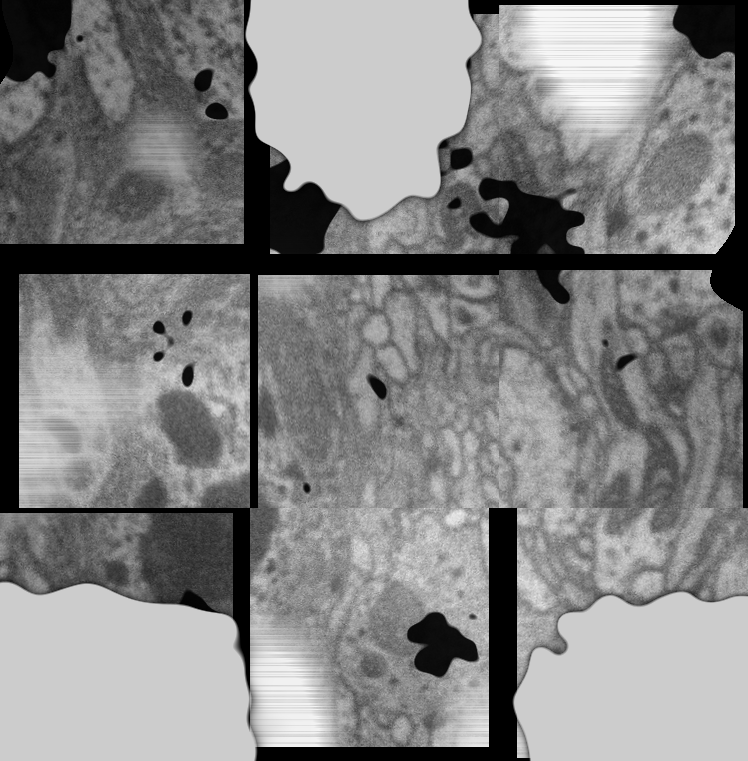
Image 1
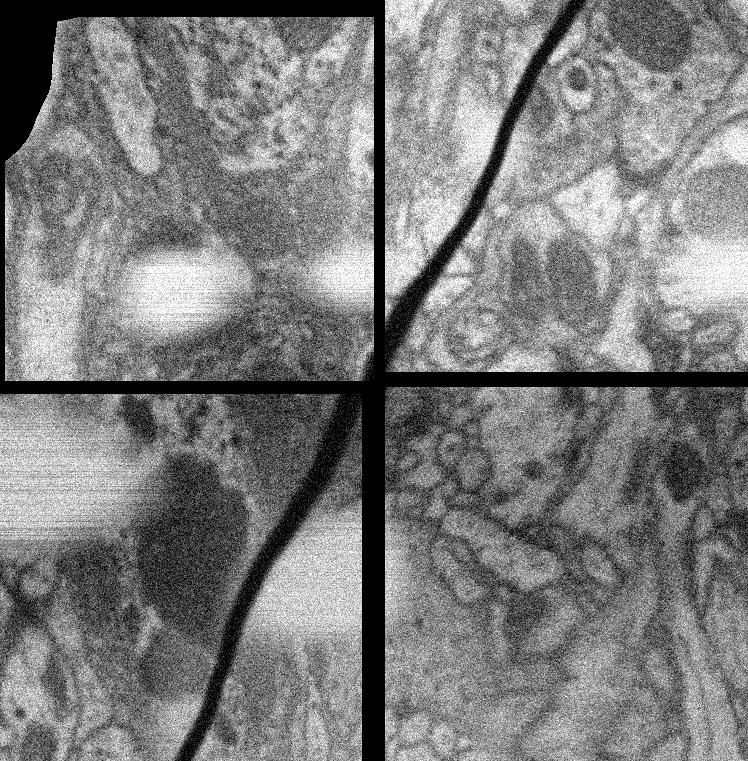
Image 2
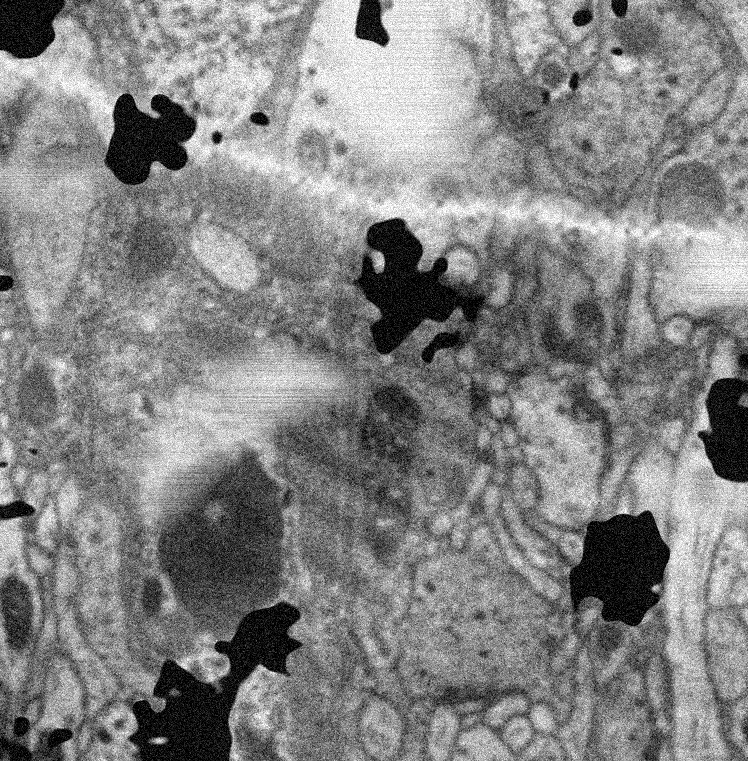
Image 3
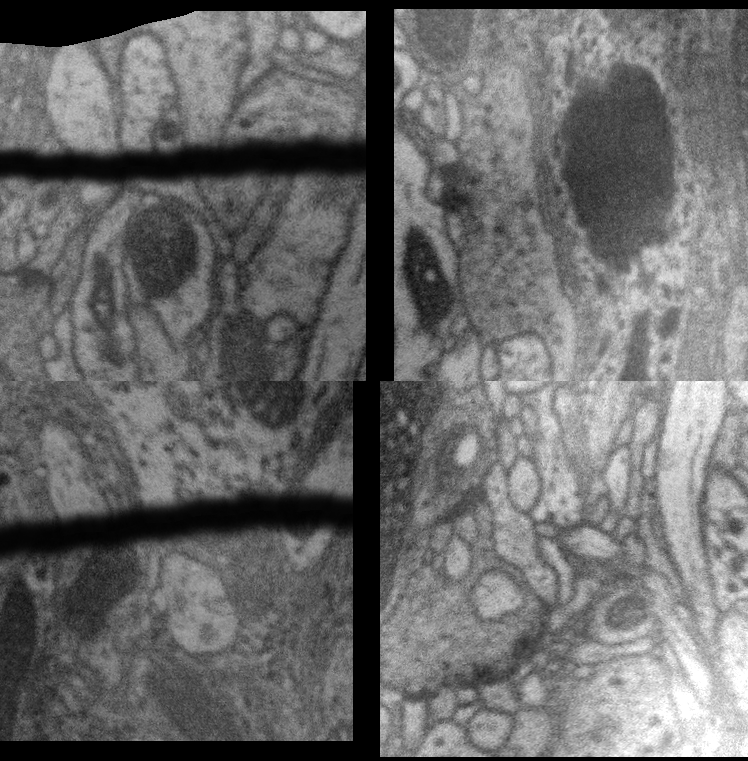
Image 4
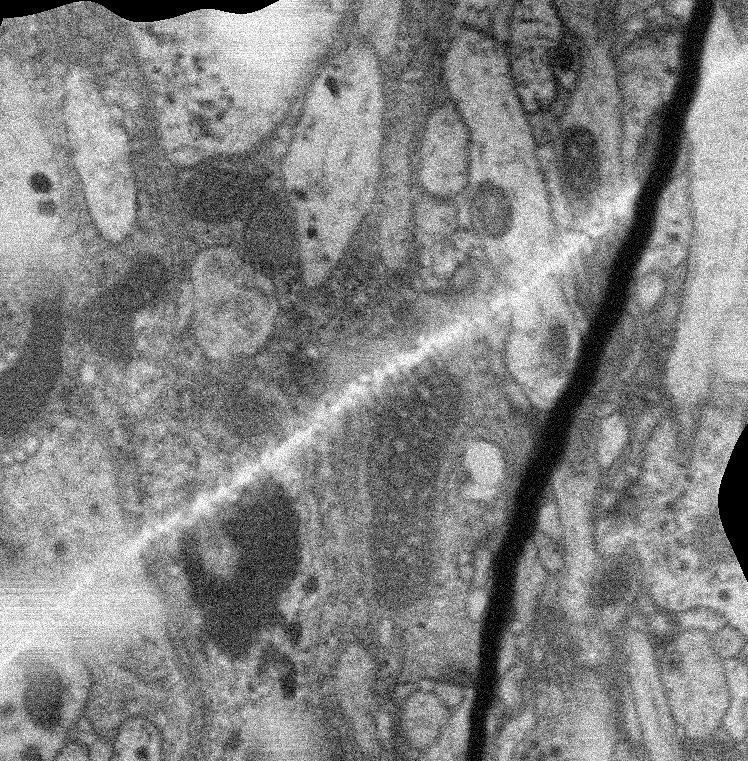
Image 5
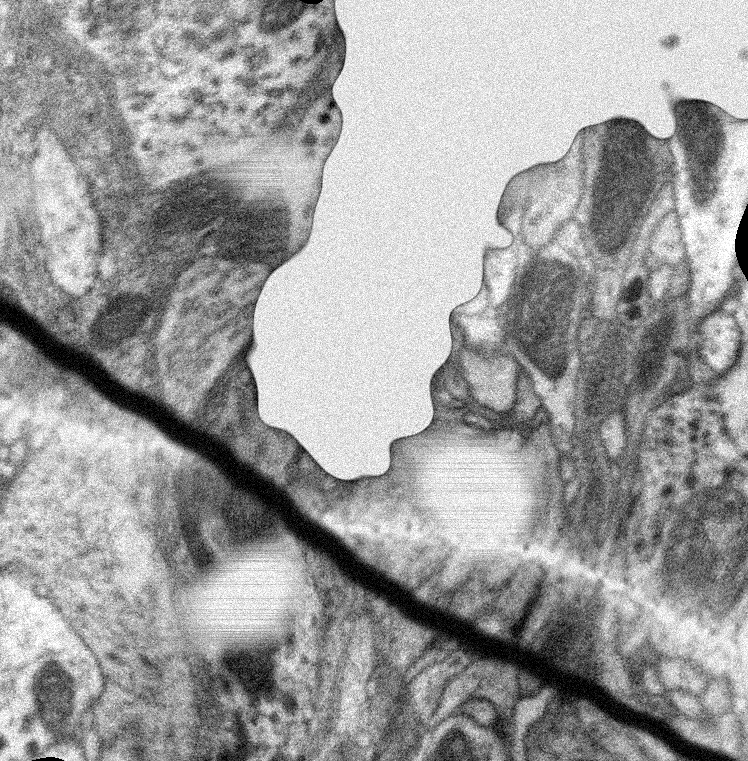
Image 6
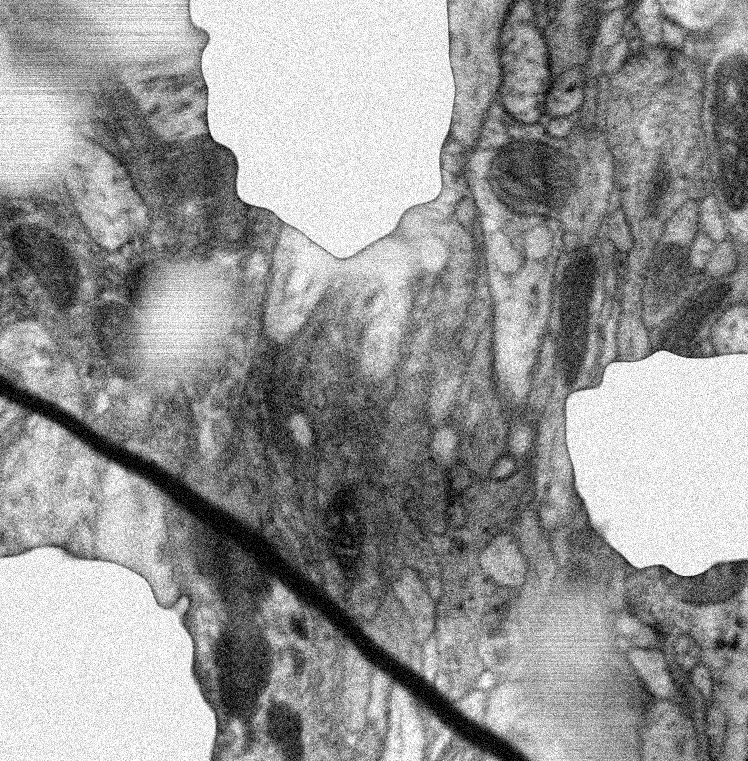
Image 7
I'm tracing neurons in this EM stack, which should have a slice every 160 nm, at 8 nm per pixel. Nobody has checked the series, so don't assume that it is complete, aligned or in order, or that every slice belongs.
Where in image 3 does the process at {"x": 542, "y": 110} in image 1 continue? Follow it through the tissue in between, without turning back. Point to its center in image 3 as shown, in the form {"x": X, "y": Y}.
{"x": 554, "y": 80}

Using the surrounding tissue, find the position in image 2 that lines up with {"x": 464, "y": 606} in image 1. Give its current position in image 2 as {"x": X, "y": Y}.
{"x": 417, "y": 612}

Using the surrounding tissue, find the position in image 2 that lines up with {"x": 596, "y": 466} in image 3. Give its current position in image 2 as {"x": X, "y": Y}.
{"x": 566, "y": 457}

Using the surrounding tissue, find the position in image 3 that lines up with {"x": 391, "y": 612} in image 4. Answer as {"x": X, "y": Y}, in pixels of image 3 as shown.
{"x": 407, "y": 611}

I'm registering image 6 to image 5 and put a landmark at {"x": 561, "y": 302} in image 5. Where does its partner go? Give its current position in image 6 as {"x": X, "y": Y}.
{"x": 500, "y": 328}

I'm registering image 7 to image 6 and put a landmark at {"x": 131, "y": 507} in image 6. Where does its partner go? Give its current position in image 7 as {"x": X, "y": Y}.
{"x": 128, "y": 487}

